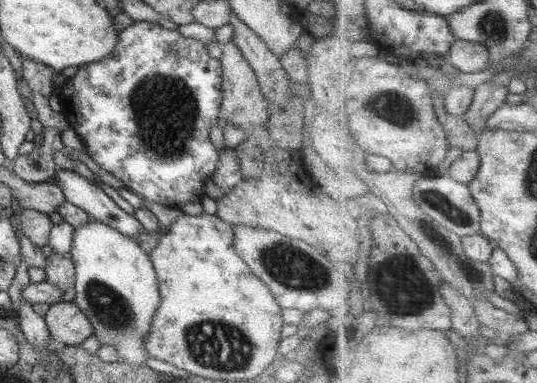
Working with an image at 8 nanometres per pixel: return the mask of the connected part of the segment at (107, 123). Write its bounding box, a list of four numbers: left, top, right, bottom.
[58,22,222,208]

